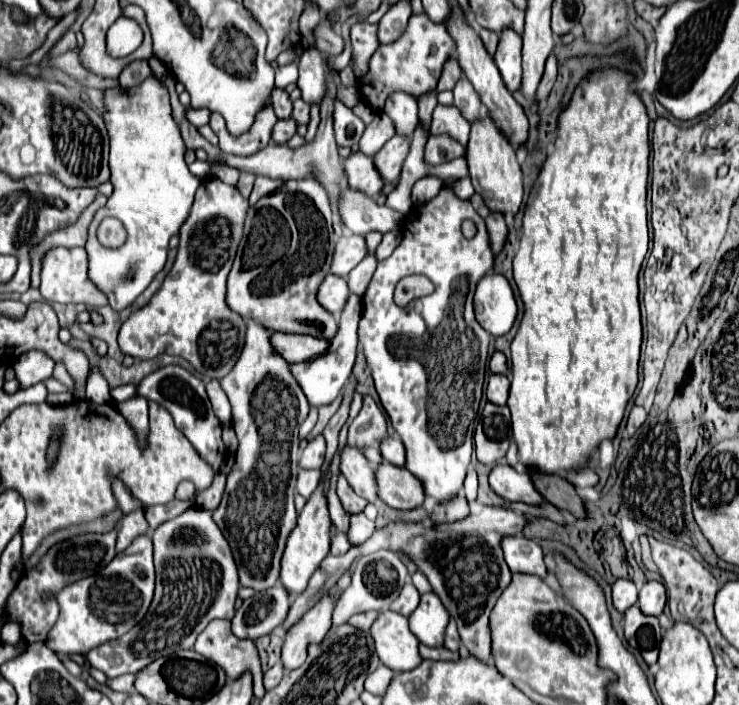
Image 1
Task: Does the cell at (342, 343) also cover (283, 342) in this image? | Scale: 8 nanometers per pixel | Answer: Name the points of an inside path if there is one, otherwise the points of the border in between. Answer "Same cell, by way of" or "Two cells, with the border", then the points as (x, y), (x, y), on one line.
Two cells, with the border (291, 364), (303, 363), (304, 361), (311, 361), (313, 358), (320, 357), (320, 355), (327, 353), (329, 346), (331, 345), (331, 340)

